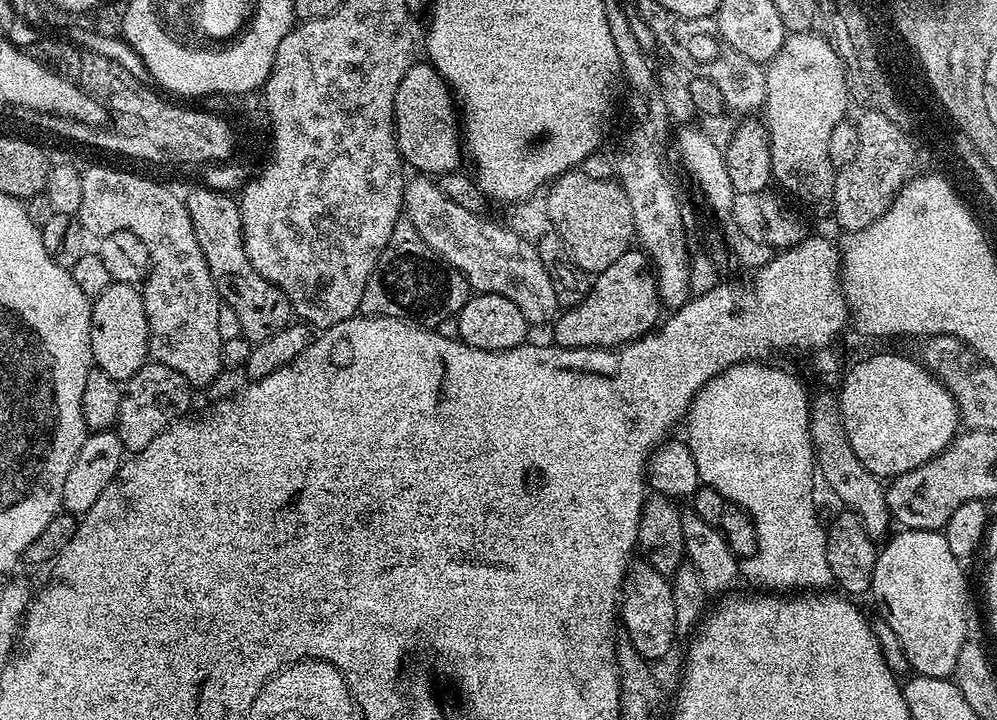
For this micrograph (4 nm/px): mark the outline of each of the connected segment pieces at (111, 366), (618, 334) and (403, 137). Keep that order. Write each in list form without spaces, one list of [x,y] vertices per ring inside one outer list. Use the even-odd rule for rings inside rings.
[[[113,282],[91,301],[91,305],[90,346],[93,365],[110,374],[110,378],[126,382],[150,360],[146,306],[141,289],[135,284]]]
[[[630,250],[614,266],[595,273],[592,289],[578,306],[563,309],[557,315],[550,328],[551,339],[561,348],[618,348],[653,331],[661,319],[660,312],[662,305],[652,261],[643,250]]]
[[[416,62],[402,78],[396,95],[396,149],[400,151],[401,161],[409,169],[420,174],[443,174],[457,171],[462,160],[462,124],[458,119],[458,104],[449,85],[436,73],[436,69],[427,62]]]

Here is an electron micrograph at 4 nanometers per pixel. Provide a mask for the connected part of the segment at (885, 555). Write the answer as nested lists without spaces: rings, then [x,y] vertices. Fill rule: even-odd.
[[[911,530],[897,531],[897,536],[893,535],[887,541],[888,545],[881,547],[876,554],[876,565],[874,566],[874,578],[872,579],[871,599],[876,599],[876,608],[879,619],[884,620],[890,630],[894,630],[894,634],[898,634],[898,642],[902,642],[902,650],[906,650],[906,658],[908,659],[909,669],[913,673],[929,676],[930,678],[948,678],[953,675],[955,663],[958,659],[958,652],[969,639],[968,634],[968,584],[964,581],[964,572],[960,569],[961,561],[954,554],[950,554],[950,546],[946,546],[946,538],[943,531],[934,532],[913,532]]]

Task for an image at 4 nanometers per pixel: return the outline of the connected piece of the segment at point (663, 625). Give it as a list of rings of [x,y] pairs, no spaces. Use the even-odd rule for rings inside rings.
[[[640,558],[629,563],[628,575],[622,589],[622,603],[618,612],[622,617],[622,628],[634,650],[649,662],[660,660],[678,640],[675,624],[674,597],[671,594],[669,577],[663,576],[648,561]]]

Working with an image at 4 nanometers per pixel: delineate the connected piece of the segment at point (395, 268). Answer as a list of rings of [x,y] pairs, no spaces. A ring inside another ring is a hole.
[[[402,218],[394,226],[390,242],[386,242],[386,250],[382,250],[366,282],[366,290],[362,290],[360,312],[366,316],[398,318],[421,326],[440,326],[443,320],[451,321],[456,313],[462,310],[469,295],[470,289],[463,274],[454,266],[450,266],[450,262],[446,262],[437,252],[430,250],[430,246],[426,246],[422,234],[414,230],[414,222]]]

